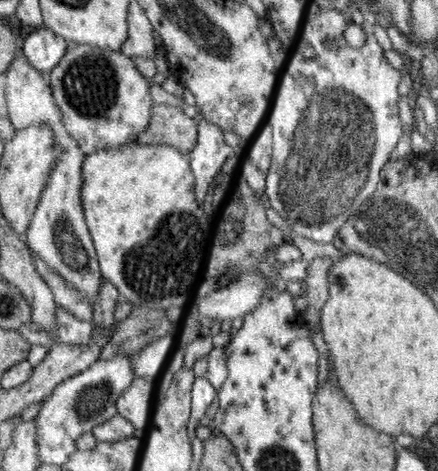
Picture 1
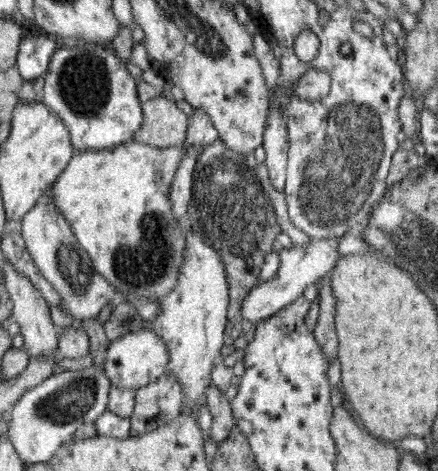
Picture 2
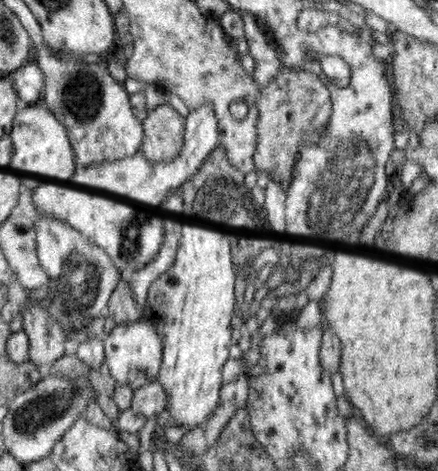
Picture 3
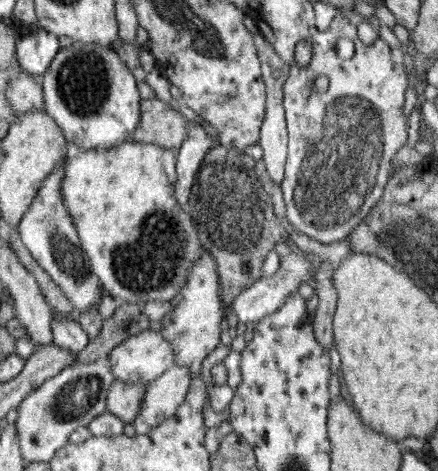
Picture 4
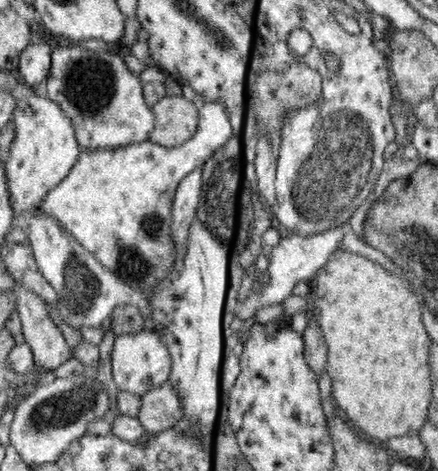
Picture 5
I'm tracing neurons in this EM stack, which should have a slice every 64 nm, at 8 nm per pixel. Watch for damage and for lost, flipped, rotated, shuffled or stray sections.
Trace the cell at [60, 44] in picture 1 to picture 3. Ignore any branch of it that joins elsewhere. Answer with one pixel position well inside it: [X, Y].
[29, 80]

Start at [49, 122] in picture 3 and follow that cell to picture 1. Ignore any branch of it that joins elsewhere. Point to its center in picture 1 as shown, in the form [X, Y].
[29, 161]

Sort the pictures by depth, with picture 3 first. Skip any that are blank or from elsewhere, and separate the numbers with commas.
3, 5, 2, 4, 1

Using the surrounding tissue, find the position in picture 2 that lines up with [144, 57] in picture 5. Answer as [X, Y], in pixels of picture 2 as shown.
[135, 56]

